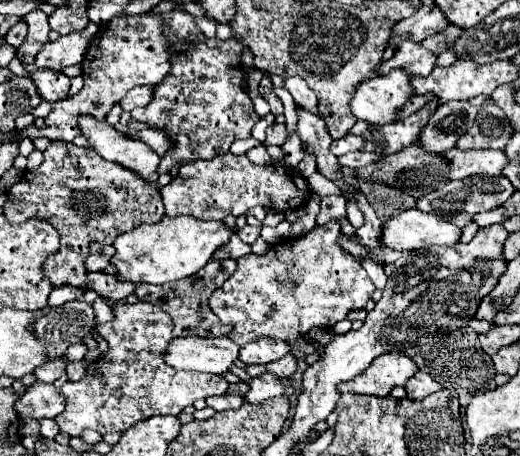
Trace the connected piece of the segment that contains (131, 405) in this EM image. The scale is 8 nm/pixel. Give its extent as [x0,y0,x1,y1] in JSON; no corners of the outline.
[56,302,228,436]

